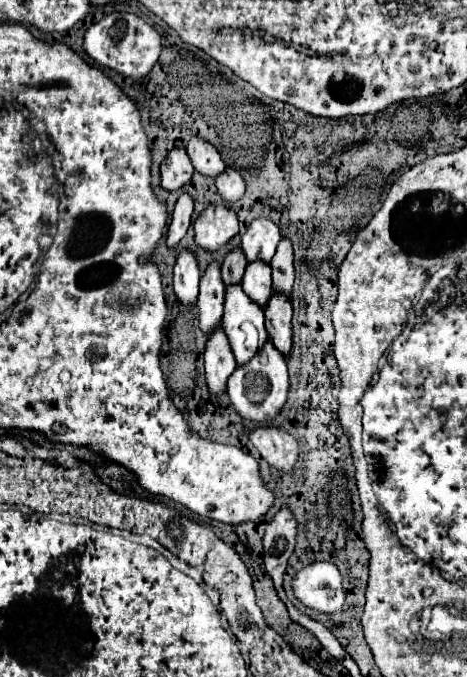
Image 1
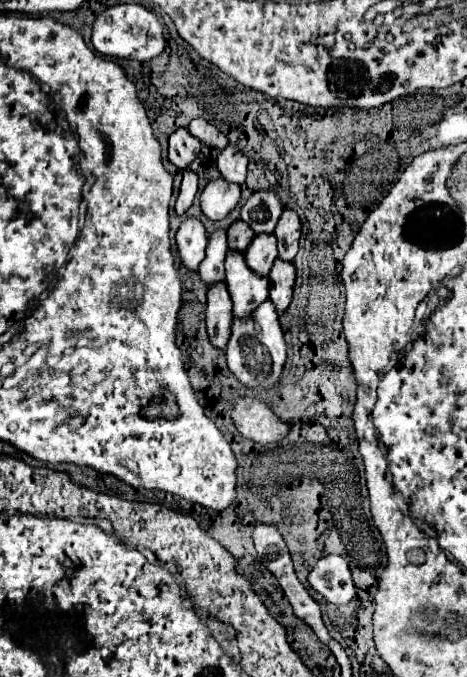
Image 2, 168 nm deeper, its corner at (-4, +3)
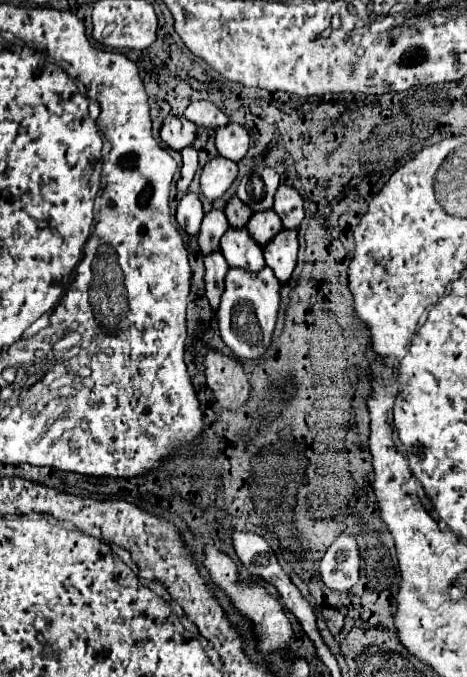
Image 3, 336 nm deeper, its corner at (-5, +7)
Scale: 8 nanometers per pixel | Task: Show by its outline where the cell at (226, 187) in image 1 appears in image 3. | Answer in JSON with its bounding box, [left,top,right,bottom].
[216,122,250,162]

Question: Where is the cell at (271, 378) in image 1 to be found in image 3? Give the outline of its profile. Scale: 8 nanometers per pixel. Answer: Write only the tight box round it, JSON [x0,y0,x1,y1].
[218,268,280,360]

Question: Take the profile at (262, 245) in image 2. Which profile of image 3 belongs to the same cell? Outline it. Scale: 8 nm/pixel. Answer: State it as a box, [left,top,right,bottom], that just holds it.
[248,210,282,244]

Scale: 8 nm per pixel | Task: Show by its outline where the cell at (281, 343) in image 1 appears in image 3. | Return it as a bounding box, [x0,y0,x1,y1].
[264,230,298,284]

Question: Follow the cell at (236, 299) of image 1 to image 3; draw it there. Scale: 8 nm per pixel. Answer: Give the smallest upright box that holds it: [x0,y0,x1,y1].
[220,228,266,272]

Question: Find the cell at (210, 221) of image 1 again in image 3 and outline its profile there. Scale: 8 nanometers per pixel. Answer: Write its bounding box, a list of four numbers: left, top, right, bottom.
[200,156,238,202]

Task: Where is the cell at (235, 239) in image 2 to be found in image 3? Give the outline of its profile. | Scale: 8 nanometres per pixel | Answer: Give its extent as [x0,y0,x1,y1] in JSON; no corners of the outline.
[224,198,252,228]

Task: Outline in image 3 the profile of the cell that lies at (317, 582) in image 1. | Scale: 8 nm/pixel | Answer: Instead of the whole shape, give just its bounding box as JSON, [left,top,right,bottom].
[320,534,358,592]

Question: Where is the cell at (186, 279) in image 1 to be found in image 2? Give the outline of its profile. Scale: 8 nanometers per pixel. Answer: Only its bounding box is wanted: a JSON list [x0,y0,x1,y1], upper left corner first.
[177,216,207,270]

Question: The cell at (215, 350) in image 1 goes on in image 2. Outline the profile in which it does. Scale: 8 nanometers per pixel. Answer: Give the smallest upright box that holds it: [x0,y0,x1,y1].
[207,282,233,348]

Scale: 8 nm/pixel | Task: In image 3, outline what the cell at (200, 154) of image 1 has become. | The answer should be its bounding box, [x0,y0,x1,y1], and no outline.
[184,100,230,130]

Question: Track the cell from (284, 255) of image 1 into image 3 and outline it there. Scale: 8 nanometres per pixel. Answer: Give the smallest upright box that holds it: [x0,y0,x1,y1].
[274,184,304,230]

